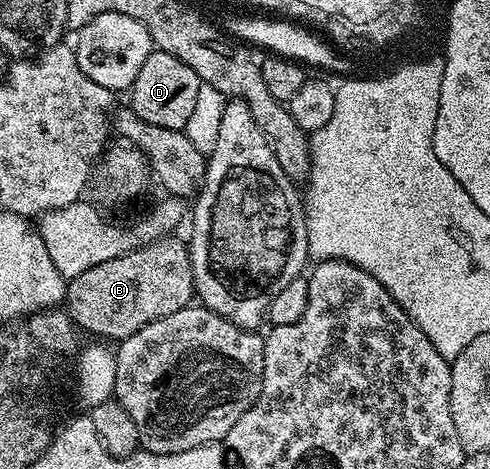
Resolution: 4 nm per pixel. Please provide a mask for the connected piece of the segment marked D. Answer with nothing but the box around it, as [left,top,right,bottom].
[129,49,200,131]

